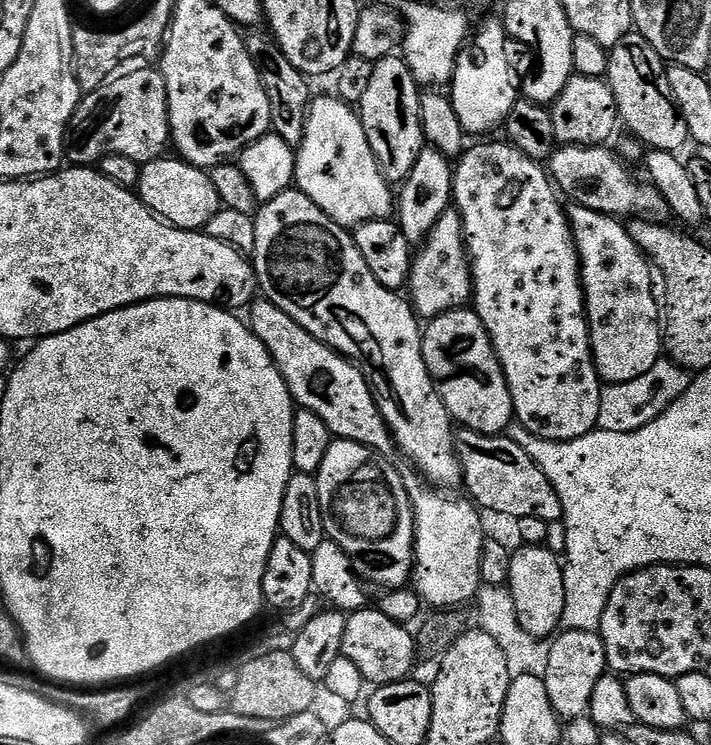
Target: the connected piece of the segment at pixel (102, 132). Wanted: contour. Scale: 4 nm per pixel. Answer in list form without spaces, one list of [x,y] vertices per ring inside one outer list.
[[[159,67],[140,68],[137,72],[117,75],[109,84],[103,84],[98,90],[87,93],[72,115],[68,124],[68,133],[64,135],[66,160],[72,166],[92,166],[106,156],[125,156],[138,165],[149,164],[165,155],[164,147],[169,147],[168,95],[166,82]]]

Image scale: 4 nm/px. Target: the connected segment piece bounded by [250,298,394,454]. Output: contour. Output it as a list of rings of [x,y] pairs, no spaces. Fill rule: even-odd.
[[[257,299],[251,305],[251,312],[252,333],[268,347],[268,353],[274,358],[293,401],[300,408],[318,414],[318,418],[322,418],[322,422],[326,422],[332,431],[333,437],[365,444],[381,454],[393,451],[392,432],[376,405],[372,387],[352,361],[314,338],[314,334],[302,330],[302,326],[298,326],[290,314],[278,310],[278,306],[268,300]]]

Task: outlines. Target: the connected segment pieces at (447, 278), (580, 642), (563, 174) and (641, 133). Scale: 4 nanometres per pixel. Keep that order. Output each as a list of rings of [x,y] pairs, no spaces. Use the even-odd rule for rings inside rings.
[[[455,207],[448,208],[442,218],[438,218],[434,230],[415,253],[406,292],[417,317],[425,321],[463,308],[473,299],[472,266],[468,258],[468,245],[464,243],[464,223]]]
[[[564,630],[552,640],[550,663],[547,665],[544,685],[546,694],[550,694],[550,706],[554,706],[561,721],[569,722],[589,711],[591,695],[594,694],[599,680],[606,675],[607,668],[604,639],[599,632]]]
[[[563,145],[553,152],[552,159],[548,162],[548,172],[553,183],[566,198],[570,198],[571,203],[617,218],[629,215],[628,217],[637,219],[667,223],[672,215],[664,196],[650,182],[638,182],[626,167],[628,166],[623,159],[613,149],[610,151],[609,147],[603,145]]]
[[[629,34],[618,42],[618,46],[610,49],[606,79],[614,90],[616,110],[623,127],[625,124],[641,145],[657,152],[679,153],[680,148],[690,144],[686,118],[676,104],[674,90],[670,90],[666,62],[657,54],[654,46],[646,42],[646,38]]]

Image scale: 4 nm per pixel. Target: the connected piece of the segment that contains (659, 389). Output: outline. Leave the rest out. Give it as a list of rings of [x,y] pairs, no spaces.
[[[662,358],[641,378],[626,383],[607,383],[600,392],[597,427],[603,432],[630,433],[648,425],[686,392],[691,377],[691,373],[675,361]]]

